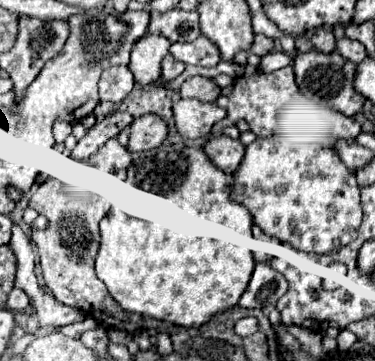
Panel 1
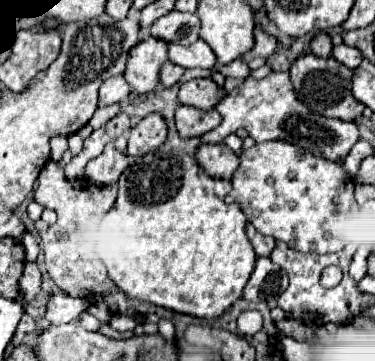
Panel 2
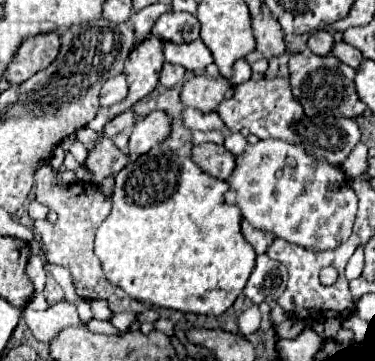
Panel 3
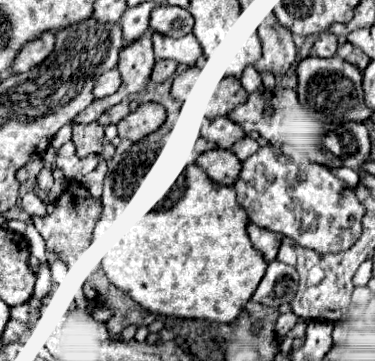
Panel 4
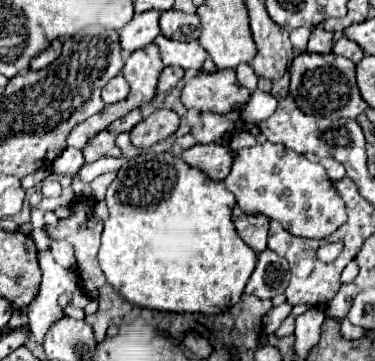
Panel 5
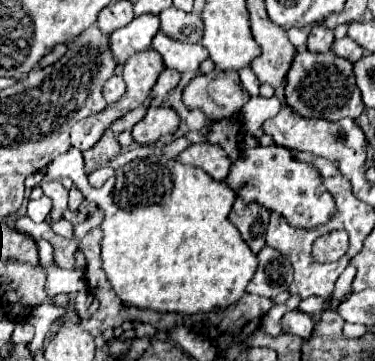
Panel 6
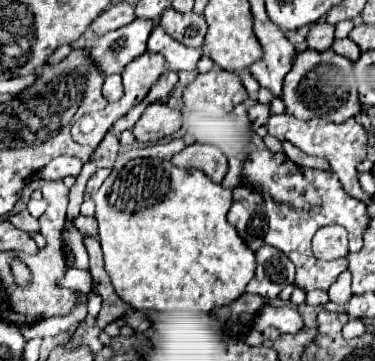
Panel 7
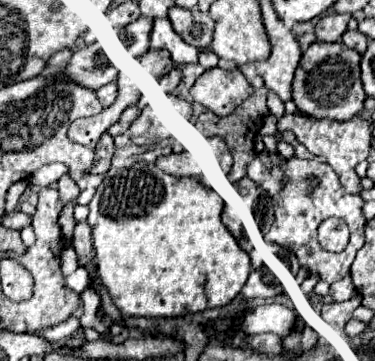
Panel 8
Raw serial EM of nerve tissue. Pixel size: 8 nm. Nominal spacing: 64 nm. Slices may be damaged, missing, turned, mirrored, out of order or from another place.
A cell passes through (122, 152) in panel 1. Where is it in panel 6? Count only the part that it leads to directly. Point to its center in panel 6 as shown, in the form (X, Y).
(106, 149)

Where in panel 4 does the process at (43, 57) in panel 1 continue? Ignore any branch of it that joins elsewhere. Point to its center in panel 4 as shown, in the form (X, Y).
(37, 51)

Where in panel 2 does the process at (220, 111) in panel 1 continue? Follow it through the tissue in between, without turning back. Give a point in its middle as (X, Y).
(191, 123)

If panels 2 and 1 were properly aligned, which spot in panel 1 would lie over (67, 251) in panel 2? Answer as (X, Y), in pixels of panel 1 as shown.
(62, 260)

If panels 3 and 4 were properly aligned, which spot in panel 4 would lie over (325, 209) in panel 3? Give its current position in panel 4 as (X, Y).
(336, 217)

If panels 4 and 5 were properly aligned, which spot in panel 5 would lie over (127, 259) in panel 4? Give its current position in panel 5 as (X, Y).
(120, 254)

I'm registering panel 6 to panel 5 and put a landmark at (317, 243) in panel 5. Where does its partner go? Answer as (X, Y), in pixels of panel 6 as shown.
(317, 243)

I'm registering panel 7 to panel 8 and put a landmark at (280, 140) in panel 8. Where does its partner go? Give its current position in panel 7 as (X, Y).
(275, 144)

